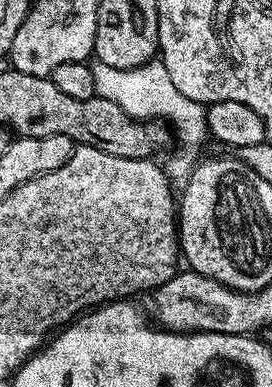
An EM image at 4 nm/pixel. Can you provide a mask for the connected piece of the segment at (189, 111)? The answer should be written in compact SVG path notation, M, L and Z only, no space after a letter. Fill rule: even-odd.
M153 59L145 63L142 67L134 67L133 69L106 67L106 63L96 61L95 64L92 65L92 70L94 71L96 96L102 99L110 99L110 103L118 103L118 107L122 107L122 111L126 111L128 116L135 117L136 120L145 123L151 122L151 117L165 117L166 120L173 121L180 129L203 130L205 128L205 106L199 101L186 99L186 95L182 95L182 91L178 91L178 87L174 87L174 83L170 83L170 75L166 71L163 61Z

